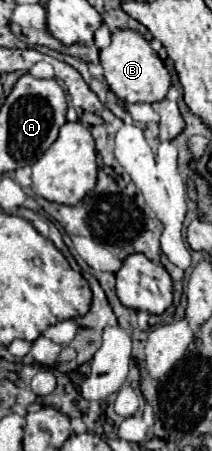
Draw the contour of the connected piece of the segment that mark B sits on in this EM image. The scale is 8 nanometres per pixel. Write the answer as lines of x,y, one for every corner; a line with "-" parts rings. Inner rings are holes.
118,30
112,34
108,48
100,50
100,64
104,66
104,78
108,88
126,102
160,102
170,88
170,72
160,60
150,42
134,30

